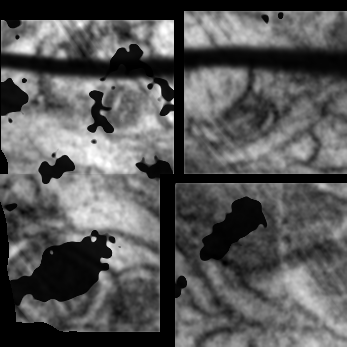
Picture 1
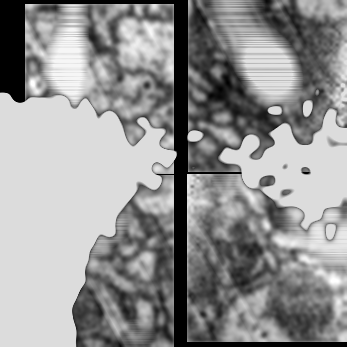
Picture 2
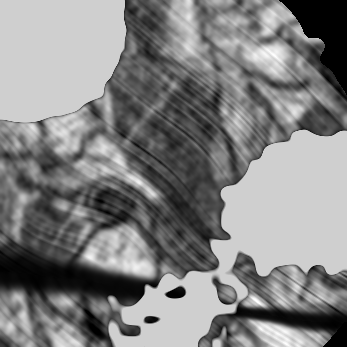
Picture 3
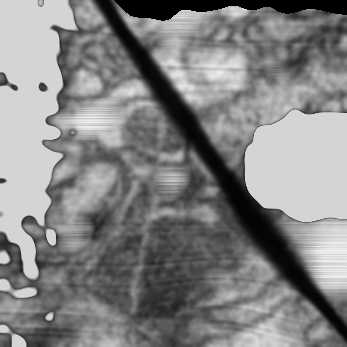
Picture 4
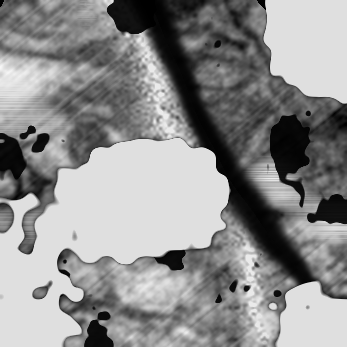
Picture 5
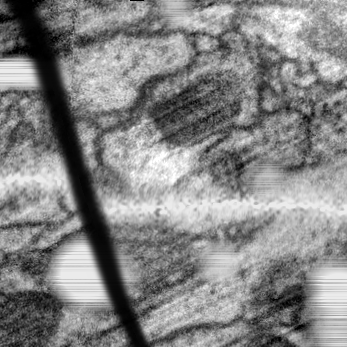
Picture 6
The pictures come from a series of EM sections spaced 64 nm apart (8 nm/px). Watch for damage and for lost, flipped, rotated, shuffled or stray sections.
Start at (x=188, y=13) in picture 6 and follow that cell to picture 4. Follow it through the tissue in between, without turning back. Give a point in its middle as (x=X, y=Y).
(x=281, y=29)

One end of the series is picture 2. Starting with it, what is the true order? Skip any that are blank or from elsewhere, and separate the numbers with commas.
2, 4, 5, 3, 1, 6

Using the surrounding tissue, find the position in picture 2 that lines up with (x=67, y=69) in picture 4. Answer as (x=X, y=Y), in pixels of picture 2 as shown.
(x=166, y=258)

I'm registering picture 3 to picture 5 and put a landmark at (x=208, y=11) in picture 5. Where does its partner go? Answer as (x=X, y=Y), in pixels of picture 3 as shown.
(x=297, y=110)

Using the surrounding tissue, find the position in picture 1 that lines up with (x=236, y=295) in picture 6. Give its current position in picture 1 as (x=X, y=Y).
(x=71, y=202)

